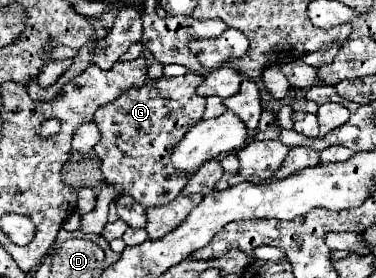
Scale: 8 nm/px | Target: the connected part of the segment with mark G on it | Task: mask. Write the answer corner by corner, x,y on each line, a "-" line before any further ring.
188,71
182,77
162,77
158,81
150,79
146,85
128,89
116,101
98,107
98,111
94,113
94,123
100,129
100,141
98,145
94,145
94,153
100,159
102,165
100,169
106,177
106,183
122,185
124,187
122,193
132,195
144,209
172,203
188,181
186,173
174,173
174,169
170,169
168,165
170,165
170,149
186,135
186,131
192,125
196,125
202,119
206,99
196,93
196,87
200,83
202,83
202,75
194,71

